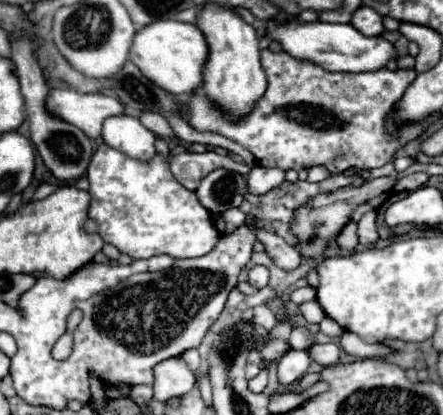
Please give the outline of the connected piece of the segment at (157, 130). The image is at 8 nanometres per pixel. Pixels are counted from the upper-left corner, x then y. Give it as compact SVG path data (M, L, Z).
M144 111L140 117L140 123L150 129L154 135L158 137L174 137L174 131L170 129L168 121L160 115L160 113L154 113L154 111Z

